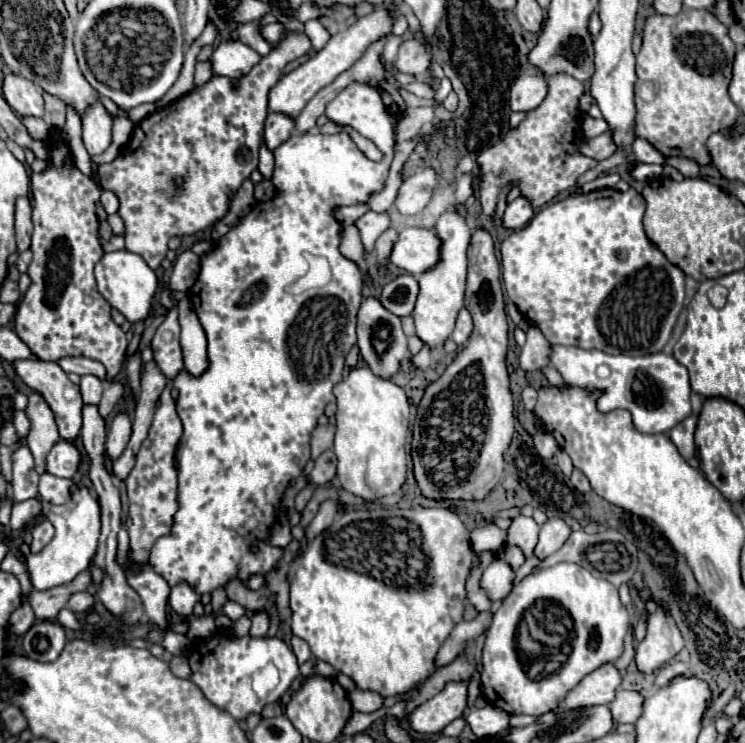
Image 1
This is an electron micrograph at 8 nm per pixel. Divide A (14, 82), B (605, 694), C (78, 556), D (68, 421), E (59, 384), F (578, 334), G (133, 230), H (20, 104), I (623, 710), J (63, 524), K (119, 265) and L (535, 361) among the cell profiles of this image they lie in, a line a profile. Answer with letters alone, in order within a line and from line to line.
A H
B
C J
D E
F
G
I
K
L

